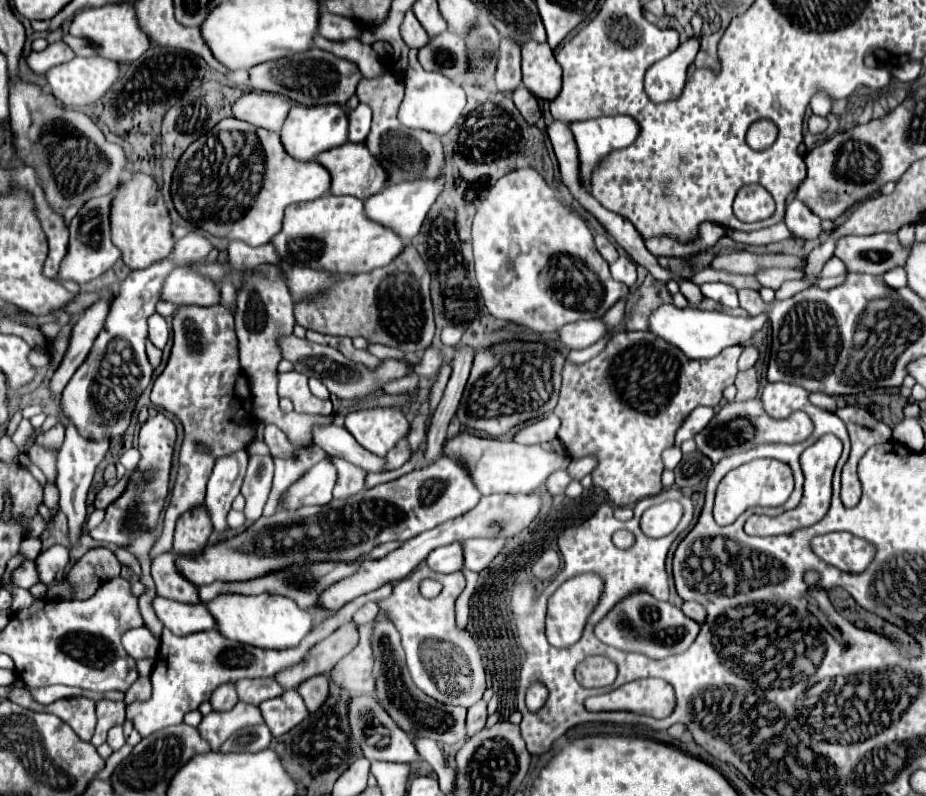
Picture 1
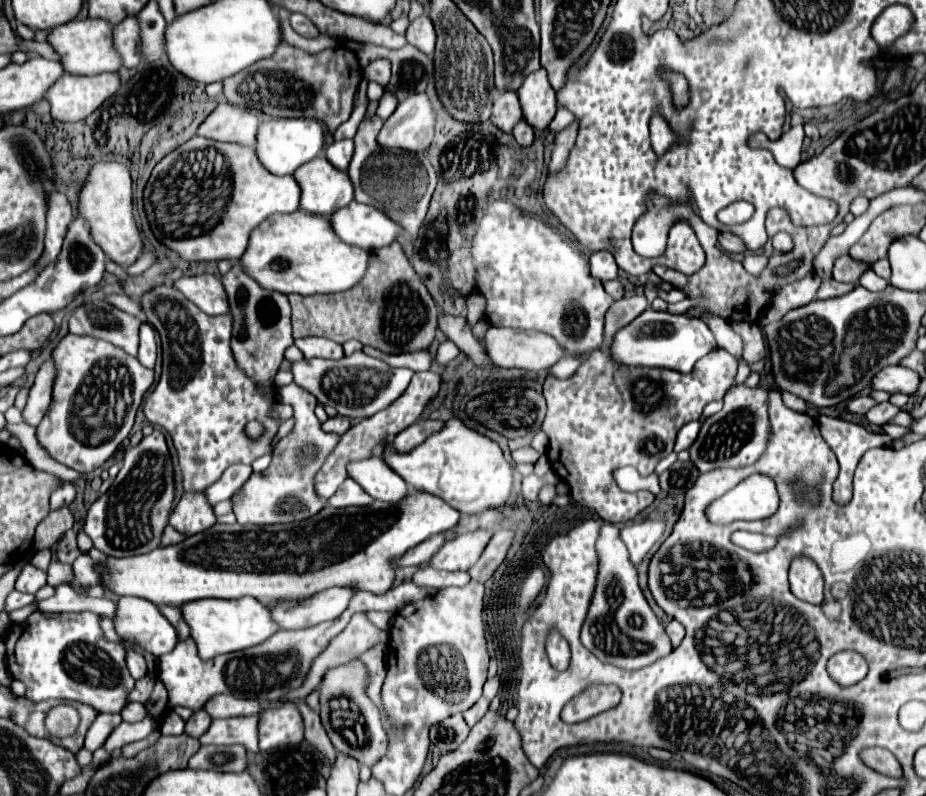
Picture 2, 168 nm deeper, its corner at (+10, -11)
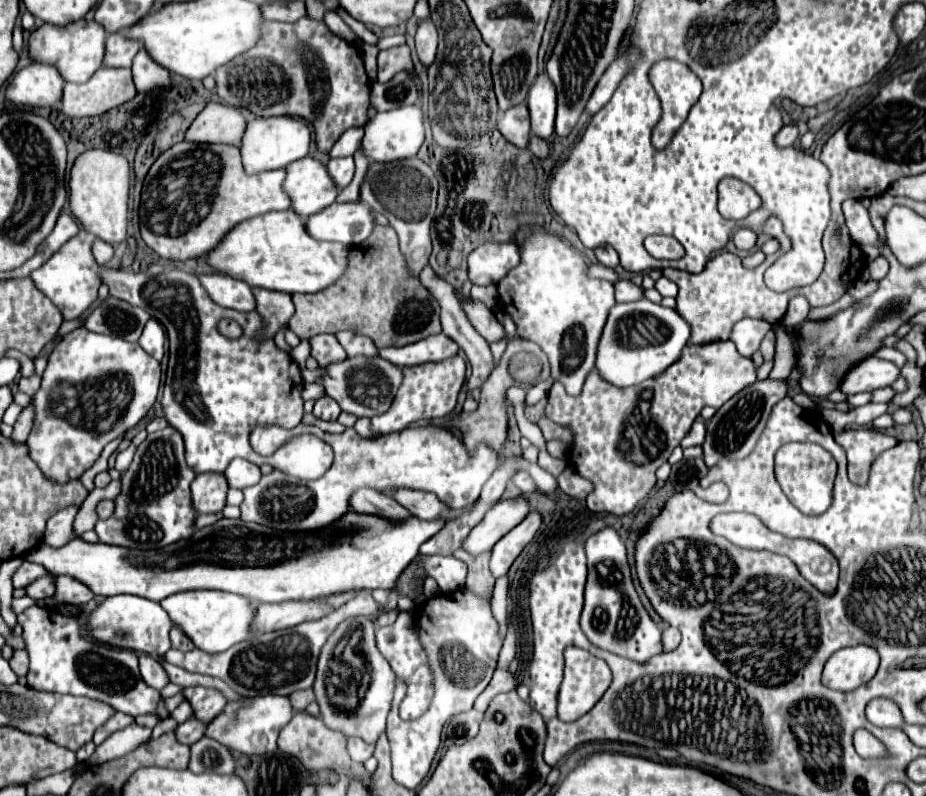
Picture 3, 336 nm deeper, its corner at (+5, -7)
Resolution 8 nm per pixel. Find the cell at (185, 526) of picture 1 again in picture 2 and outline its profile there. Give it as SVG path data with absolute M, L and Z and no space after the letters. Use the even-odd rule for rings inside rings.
M195 492L195 494L181 496L179 504L169 516L169 524L177 532L185 536L193 536L211 528L215 524L215 514L213 508L207 504L207 500L203 500L203 494Z

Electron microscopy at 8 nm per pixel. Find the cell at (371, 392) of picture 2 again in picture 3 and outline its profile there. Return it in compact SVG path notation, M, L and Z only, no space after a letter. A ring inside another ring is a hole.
M356 356L356 358L346 358L344 362L332 364L328 368L318 368L318 370L302 368L302 376L306 382L314 382L316 378L322 378L322 386L326 394L340 404L342 412L354 414L356 418L372 418L384 414L390 408L400 388L402 370L384 358Z

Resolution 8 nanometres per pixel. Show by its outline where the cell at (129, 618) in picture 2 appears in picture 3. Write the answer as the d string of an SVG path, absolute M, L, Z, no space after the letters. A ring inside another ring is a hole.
M110 596L102 600L86 618L86 634L102 644L110 644L114 648L124 650L136 650L150 656L162 658L170 650L170 638L168 632L172 628L172 622L168 620L168 614L162 610L158 602L144 600L140 596Z

